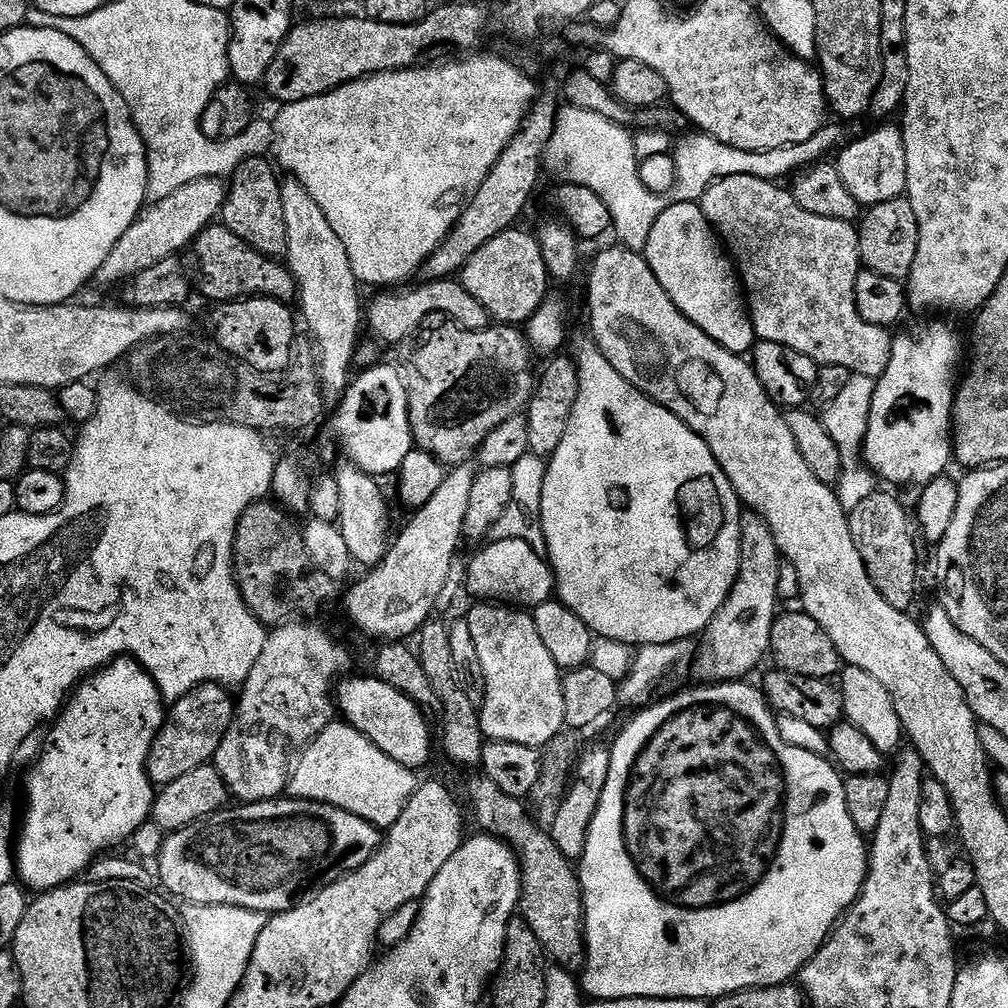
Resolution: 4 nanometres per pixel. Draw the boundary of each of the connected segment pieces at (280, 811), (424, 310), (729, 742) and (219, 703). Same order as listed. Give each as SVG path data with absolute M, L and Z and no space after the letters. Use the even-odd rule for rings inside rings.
M277 798L232 807L165 835L158 857L165 893L185 896L183 899L190 904L225 904L265 914L289 912L315 896L321 888L337 884L349 872L370 862L382 843L381 829L366 822L366 818L317 800Z
M459 279L430 280L420 282L417 288L407 288L381 291L384 293L369 308L367 305L367 331L369 328L377 336L375 339L381 345L383 345L382 343L400 344L407 336L409 338L415 337L421 331L422 325L420 323L427 316L434 315L435 312L440 316L444 316L440 318L447 318L451 323L471 332L480 332L484 328L489 327L490 317L482 306L482 302L478 302L478 298L474 298L474 294L470 294L470 290L466 290ZM404 290L405 292L400 292Z
M729 682L727 684L710 684L688 688L685 692L676 692L649 708L644 708L620 733L616 741L611 741L612 757L610 758L610 774L606 777L606 790L602 790L602 802L598 802L598 810L594 814L594 822L590 822L590 834L586 838L586 850L578 861L580 889L584 895L584 946L586 955L582 965L582 992L585 997L597 1000L706 1000L713 1002L732 992L746 991L749 988L774 987L777 984L789 983L800 969L812 959L812 955L821 948L824 941L832 934L843 913L852 907L860 897L860 887L868 876L869 845L865 837L854 826L850 814L846 810L844 797L844 780L838 778L832 784L834 768L825 757L810 754L810 750L798 750L798 746L790 746L778 734L776 716L759 687L751 688L748 682Z
M200 684L171 705L148 755L148 777L153 785L175 782L190 770L215 761L218 746L222 746L222 738L226 738L226 730L236 716L237 701L228 692L223 684Z

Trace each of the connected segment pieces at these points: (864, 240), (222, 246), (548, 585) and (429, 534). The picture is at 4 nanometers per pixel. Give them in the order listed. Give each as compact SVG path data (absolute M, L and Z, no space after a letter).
M899 196L890 202L871 205L858 224L859 244L860 260L864 263L861 265L867 271L901 282L907 281L914 264L914 254L918 250L918 218L914 218L910 202Z
M213 222L194 241L196 272L200 275L198 292L211 302L242 300L249 296L269 296L272 300L292 302L297 299L296 280L287 263L254 250L223 223Z
M496 540L487 544L468 564L468 592L473 601L531 610L553 599L556 578L551 563L536 553L534 545L524 540Z
M471 463L455 465L455 467L445 475L442 486L438 486L438 491L434 494L434 498L430 498L430 502L426 502L426 506L417 508L411 513L412 521L401 530L400 537L398 537L397 540L395 537L395 539L391 541L388 553L384 555L384 560L381 564L378 564L375 568L371 569L371 571L365 575L368 576L365 580L358 581L357 584L345 594L344 608L348 611L349 618L352 619L366 635L377 636L377 641L380 642L404 642L409 639L407 636L415 637L423 626L433 619L434 614L432 614L432 611L435 610L436 603L440 600L440 595L448 588L448 579L452 576L452 563L456 560L456 551L460 548L460 540L463 541L465 539L464 522L466 518L466 509L470 504L470 490L474 490L474 482L476 481L477 473L477 469L472 467L473 465Z

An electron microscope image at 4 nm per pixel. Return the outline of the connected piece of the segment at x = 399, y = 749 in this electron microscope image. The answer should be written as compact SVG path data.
M375 675L356 676L353 680L344 678L339 681L334 692L334 704L343 719L354 730L358 730L382 754L386 754L394 762L413 770L420 767L432 756L432 732L428 729L425 712L406 694L394 690L386 682Z

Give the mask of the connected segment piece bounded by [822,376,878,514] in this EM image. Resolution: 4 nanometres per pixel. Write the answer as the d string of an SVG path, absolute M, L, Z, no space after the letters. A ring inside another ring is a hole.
M852 376L846 382L842 394L834 398L834 402L823 409L822 419L830 438L834 438L834 446L840 448L842 466L840 478L834 485L834 491L838 502L844 507L844 511L851 513L865 498L870 498L878 490L878 477L864 462L862 455L864 450L864 435L868 429L870 406L874 398L876 380L871 376Z

